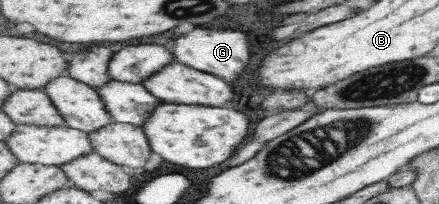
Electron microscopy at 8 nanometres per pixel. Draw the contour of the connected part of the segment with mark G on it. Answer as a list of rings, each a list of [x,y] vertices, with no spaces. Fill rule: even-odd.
[[[196,28],[190,34],[182,34],[174,40],[174,56],[181,63],[194,67],[196,70],[206,70],[210,74],[225,78],[232,82],[240,78],[252,60],[252,44],[244,32],[230,32],[230,30],[208,30]]]

